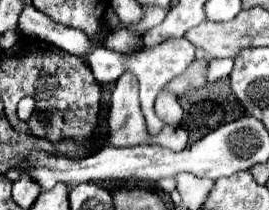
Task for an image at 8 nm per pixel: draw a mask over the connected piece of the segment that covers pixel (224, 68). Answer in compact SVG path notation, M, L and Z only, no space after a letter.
M211 59L207 63L207 69L205 69L205 79L209 83L215 83L217 79L221 77L227 77L233 69L233 61L231 59Z

